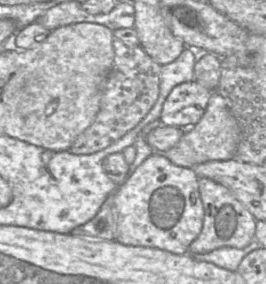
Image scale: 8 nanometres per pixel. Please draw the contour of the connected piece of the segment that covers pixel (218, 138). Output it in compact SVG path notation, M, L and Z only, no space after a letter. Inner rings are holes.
M213 92L199 122L183 134L175 147L161 154L173 164L185 168L193 168L207 161L234 159L240 134L238 122L230 112L225 98Z

